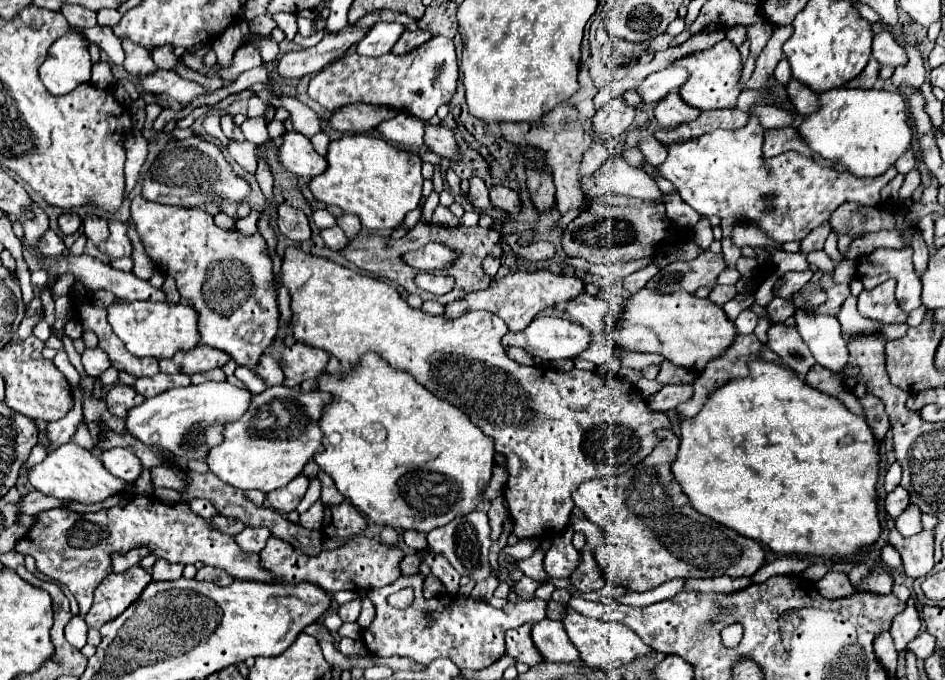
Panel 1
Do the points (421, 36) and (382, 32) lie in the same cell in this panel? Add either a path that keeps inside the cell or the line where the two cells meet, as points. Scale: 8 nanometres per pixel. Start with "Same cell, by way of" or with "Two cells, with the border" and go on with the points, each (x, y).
Two cells, with the border (391, 52), (392, 47), (400, 38), (400, 35), (403, 35), (405, 29)

